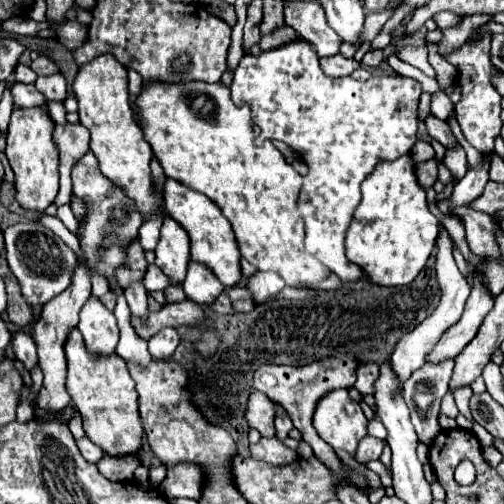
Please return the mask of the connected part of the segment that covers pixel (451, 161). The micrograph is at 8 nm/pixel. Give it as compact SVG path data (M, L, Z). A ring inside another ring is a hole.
M460 146L454 148L452 152L446 152L442 162L448 166L448 170L452 172L454 180L462 180L464 178L466 170L468 170L468 164L466 164L466 154L464 154L464 150Z

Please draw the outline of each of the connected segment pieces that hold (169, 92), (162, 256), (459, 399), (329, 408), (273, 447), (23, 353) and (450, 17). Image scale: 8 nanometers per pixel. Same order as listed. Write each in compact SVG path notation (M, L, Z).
M142 82L142 90L140 94L136 96L136 108L138 108L138 120L140 120L140 126L144 130L144 136L146 140L150 142L152 150L154 150L154 156L158 158L166 178L172 178L172 180L178 180L180 184L186 184L188 188L196 190L196 192L202 192L206 194L220 210L222 214L230 220L232 224L232 230L236 234L236 240L240 240L238 246L242 246L242 256L254 264L258 270L272 270L276 274L280 274L288 286L294 286L298 288L300 284L316 284L320 280L324 280L330 270L324 268L324 264L320 264L312 254L308 254L304 250L304 220L300 218L300 214L296 212L296 196L300 192L300 184L302 184L302 176L284 160L284 156L274 148L274 144L270 140L264 140L260 138L260 130L252 124L252 118L250 118L250 106L248 104L242 104L242 106L236 106L230 98L230 88L224 86L222 82L214 82L214 84L208 84L208 82L180 82L180 84L164 84L164 82L152 82L152 84L146 84Z
M170 216L164 218L160 240L154 252L156 252L156 266L168 276L170 284L172 286L182 284L190 260L188 256L190 244L184 228L180 228L176 220L172 220Z
M462 386L462 388L458 388L458 390L454 392L454 400L456 400L458 410L460 410L464 416L468 416L468 418L472 420L472 416L470 416L470 408L468 408L470 396L472 396L472 388L470 388L470 386Z
M330 390L318 400L314 410L314 428L320 438L332 448L342 448L348 454L368 434L368 420L358 402L348 396L348 390Z
M262 438L258 444L250 444L250 452L252 452L252 458L264 460L264 462L270 462L276 466L290 464L298 456L296 450L288 448L278 438Z
M18 332L12 336L12 350L14 350L14 356L24 364L24 368L28 372L32 372L38 364L38 356L36 356L36 344L32 340L32 336L24 334L24 332Z
M436 12L432 18L438 24L438 28L442 28L442 30L450 28L450 26L456 26L456 22L460 24L460 20L462 20L462 16L458 16L454 12Z

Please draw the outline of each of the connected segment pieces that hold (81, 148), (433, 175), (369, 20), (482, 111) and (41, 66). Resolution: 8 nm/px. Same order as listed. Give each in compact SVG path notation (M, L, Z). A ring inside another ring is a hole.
M56 124L54 126L54 142L58 148L58 170L60 170L60 192L54 204L60 208L68 204L72 184L70 184L70 170L80 160L84 152L90 150L90 132L82 124Z
M428 160L428 162L420 162L416 164L416 180L422 188L432 188L432 184L438 178L438 162L436 160Z
M392 10L366 12L366 16L364 16L364 30L362 30L364 42L372 42L372 40L378 36L378 32L382 30L384 22L390 20L390 16L392 16Z
M490 34L478 38L476 42L466 42L464 48L458 52L452 52L452 56L446 58L450 64L458 68L458 80L460 80L460 90L462 90L462 100L456 104L454 112L458 118L458 124L466 136L466 140L476 148L482 155L494 151L494 139L500 134L502 120L500 118L500 100L502 96L492 88L488 76L492 72L500 72L492 62L490 62Z
M38 56L38 60L34 60L30 64L30 68L38 74L38 76L50 76L50 74L56 74L58 68L56 68L56 62L54 60L48 60L48 56Z

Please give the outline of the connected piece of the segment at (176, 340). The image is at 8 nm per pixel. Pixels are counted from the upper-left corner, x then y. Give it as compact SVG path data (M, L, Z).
M162 328L160 332L156 332L150 340L148 340L148 350L154 358L166 360L174 354L176 346L180 344L180 336L176 332L176 328Z

